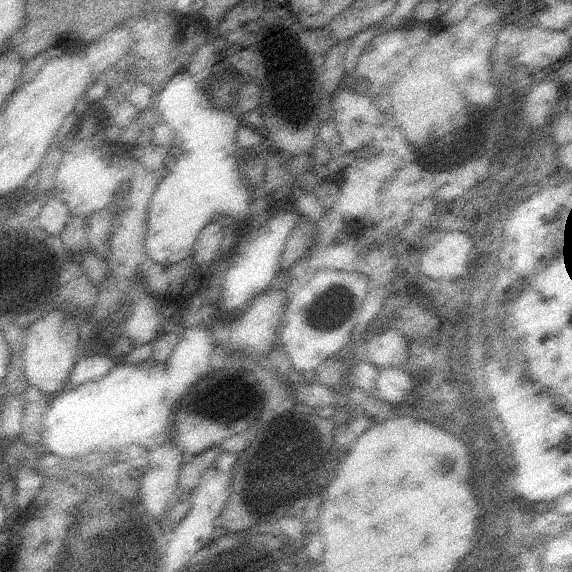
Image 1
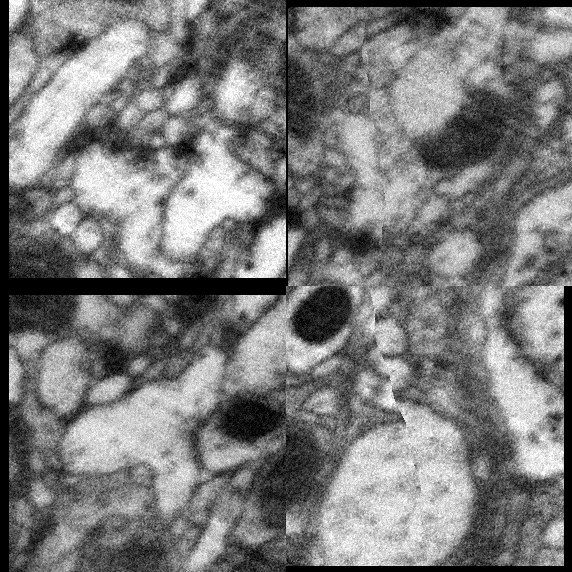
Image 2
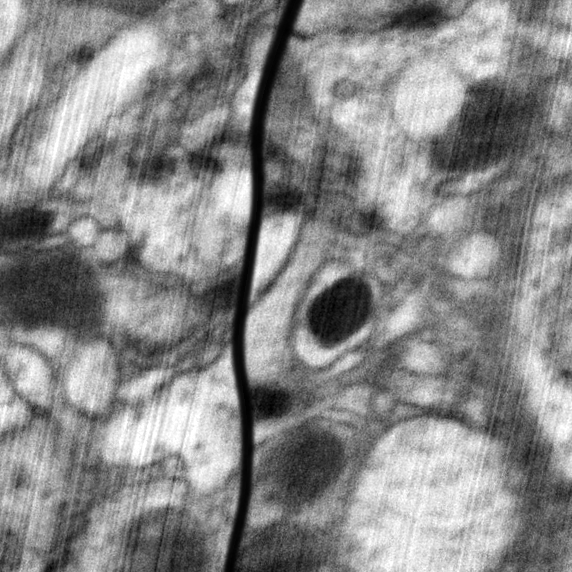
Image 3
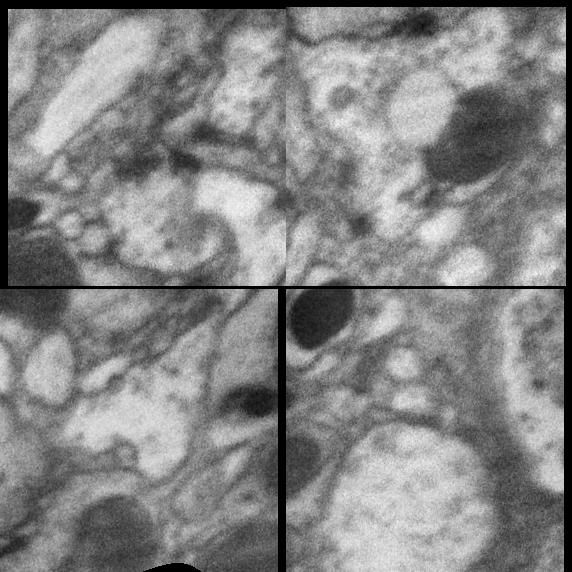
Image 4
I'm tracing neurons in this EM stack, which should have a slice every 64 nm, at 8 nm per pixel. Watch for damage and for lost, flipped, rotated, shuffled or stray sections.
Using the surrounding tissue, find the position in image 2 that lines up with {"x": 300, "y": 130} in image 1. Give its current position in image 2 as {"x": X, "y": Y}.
{"x": 303, "y": 147}

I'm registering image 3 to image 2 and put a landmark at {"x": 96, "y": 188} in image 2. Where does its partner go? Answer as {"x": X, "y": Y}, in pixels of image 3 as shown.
{"x": 110, "y": 200}

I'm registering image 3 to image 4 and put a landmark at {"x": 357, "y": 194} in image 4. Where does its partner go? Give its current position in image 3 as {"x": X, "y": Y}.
{"x": 368, "y": 188}

